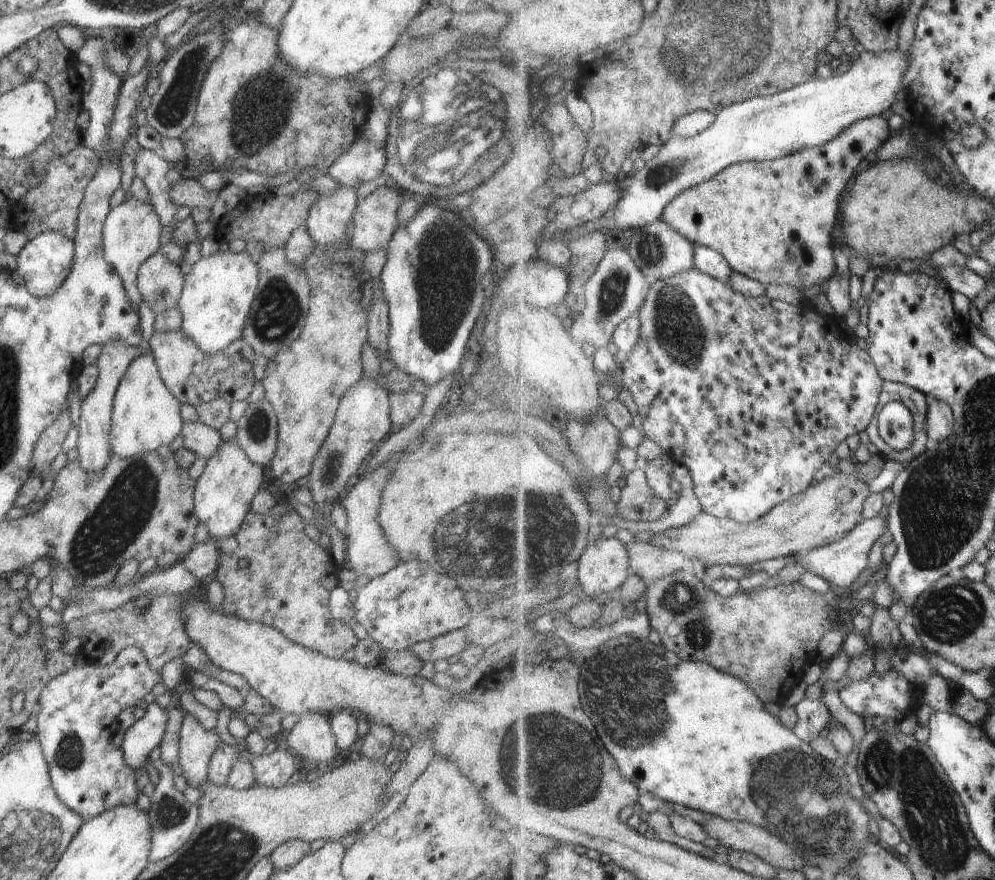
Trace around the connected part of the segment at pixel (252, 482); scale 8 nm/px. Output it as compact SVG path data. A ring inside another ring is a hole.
M224 439L216 454L206 460L206 468L196 480L193 504L200 524L208 529L214 543L234 536L240 530L246 514L251 511L254 496L265 486L264 469L250 462L246 454L234 443Z

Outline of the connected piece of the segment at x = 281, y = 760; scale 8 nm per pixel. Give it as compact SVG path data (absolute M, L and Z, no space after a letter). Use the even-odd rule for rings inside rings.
M283 744L265 756L250 756L249 764L254 768L255 784L266 788L282 788L299 769L298 757Z

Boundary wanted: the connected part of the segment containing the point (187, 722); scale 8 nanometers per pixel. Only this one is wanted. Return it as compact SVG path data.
M184 712L180 728L180 762L182 775L188 785L202 786L208 779L208 766L220 737L214 730L208 730L192 714Z

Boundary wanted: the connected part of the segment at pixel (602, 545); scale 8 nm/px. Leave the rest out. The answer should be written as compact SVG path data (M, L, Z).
M616 536L590 544L578 564L579 588L590 599L619 593L632 574L628 544Z

